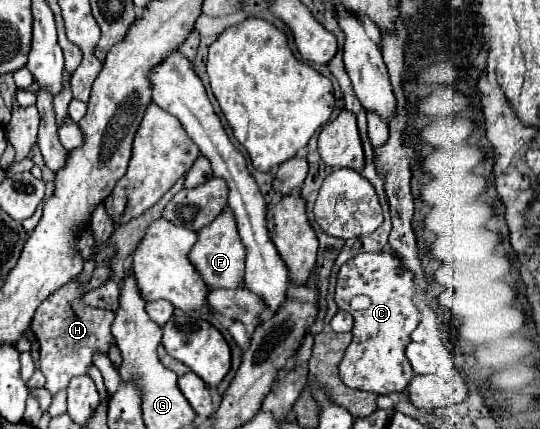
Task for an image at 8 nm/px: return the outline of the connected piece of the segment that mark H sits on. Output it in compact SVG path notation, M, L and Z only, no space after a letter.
M102 245L96 253L96 269L94 275L90 279L88 285L78 285L76 281L70 281L68 285L60 287L58 291L54 291L38 309L32 321L32 329L36 333L36 339L40 341L40 371L46 377L46 389L54 395L60 389L68 387L68 381L76 375L86 375L88 367L92 365L92 355L94 351L108 351L108 345L112 341L112 333L110 333L110 325L114 321L114 313L112 311L104 311L104 309L92 309L82 305L82 293L88 289L94 289L98 285L102 285L108 275L110 269L104 265L104 261L112 255L112 249Z

